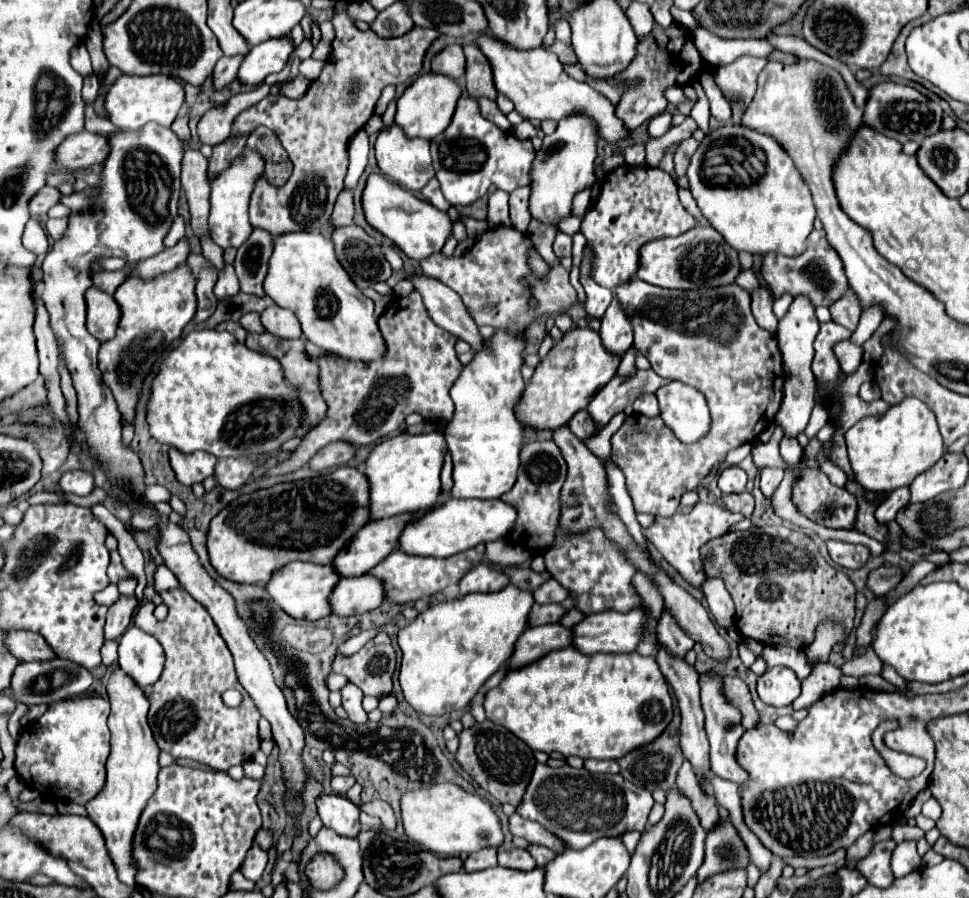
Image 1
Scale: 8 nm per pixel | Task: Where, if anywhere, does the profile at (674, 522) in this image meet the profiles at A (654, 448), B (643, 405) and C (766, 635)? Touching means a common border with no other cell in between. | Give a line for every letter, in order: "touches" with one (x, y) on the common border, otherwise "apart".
A: touches (667, 516)
B: apart
C: touches (706, 543)

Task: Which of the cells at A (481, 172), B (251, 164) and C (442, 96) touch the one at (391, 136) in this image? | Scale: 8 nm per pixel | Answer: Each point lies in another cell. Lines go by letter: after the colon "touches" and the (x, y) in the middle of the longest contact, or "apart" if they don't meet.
A: touches (431, 159)
B: apart
C: touches (408, 135)

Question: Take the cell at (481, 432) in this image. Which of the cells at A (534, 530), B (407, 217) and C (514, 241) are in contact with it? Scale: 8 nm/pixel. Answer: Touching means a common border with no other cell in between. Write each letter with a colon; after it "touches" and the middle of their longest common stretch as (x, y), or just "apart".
A: touches (516, 474)
B: apart
C: touches (509, 332)

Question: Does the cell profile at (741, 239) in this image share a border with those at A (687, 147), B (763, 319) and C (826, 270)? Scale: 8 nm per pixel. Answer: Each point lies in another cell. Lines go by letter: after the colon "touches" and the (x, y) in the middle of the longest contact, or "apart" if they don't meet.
A: touches (690, 157)
B: apart
C: touches (792, 255)

